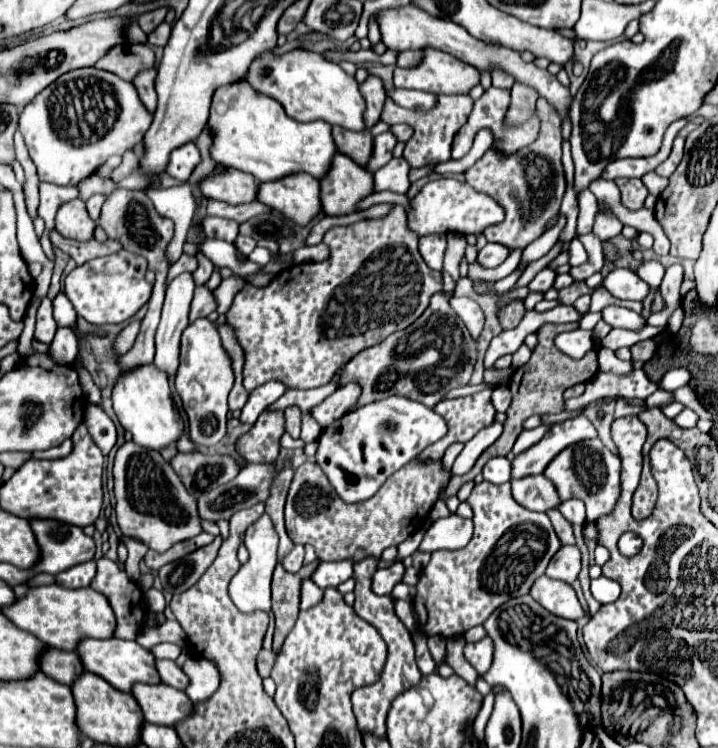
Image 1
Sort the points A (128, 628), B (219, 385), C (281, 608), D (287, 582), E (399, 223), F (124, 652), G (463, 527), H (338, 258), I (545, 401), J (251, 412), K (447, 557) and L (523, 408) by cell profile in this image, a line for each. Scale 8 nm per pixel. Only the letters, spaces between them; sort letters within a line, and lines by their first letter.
A
B
C D
E H
F
G
I L
J
K

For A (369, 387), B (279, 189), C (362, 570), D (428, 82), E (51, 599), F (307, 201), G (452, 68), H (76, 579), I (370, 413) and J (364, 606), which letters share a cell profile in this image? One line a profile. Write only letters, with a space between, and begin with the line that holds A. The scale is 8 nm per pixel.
A
B F
C J
D G
E
H
I

